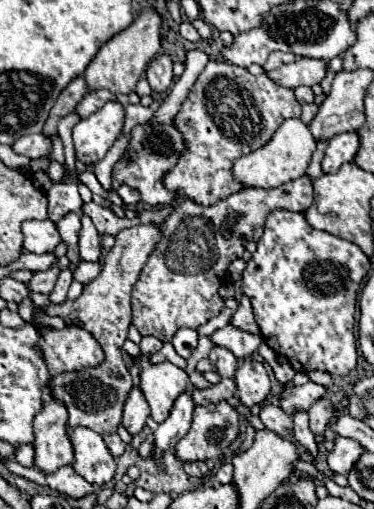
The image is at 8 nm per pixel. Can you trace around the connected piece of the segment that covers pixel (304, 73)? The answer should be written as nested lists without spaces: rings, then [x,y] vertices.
[[[297,58],[291,64],[267,72],[267,76],[273,82],[291,90],[295,90],[297,86],[315,86],[325,78],[325,74],[327,74],[327,62],[313,58]]]

